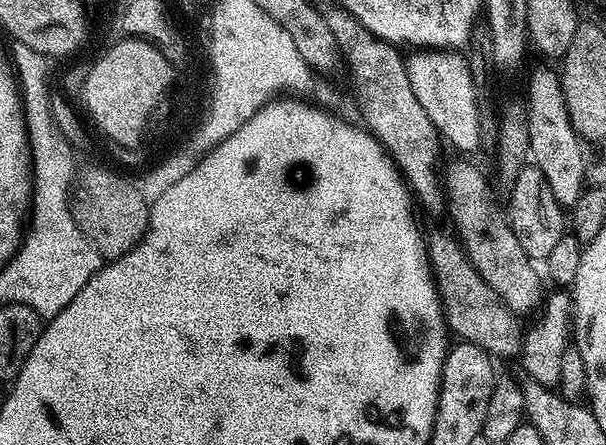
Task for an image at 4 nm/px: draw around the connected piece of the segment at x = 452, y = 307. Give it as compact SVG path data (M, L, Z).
M435 234L426 239L427 258L431 261L431 272L435 275L436 286L439 287L448 331L456 339L478 342L496 359L518 359L523 352L525 333L524 327L519 327L520 319L500 301L497 292L475 270L463 246L452 238L447 234Z

